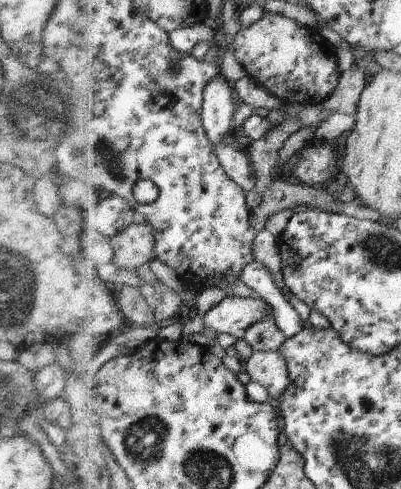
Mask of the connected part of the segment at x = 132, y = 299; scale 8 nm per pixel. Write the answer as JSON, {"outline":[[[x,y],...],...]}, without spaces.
{"outline":[[[124,286],[116,291],[119,306],[129,326],[155,326],[156,315],[139,287]]]}

